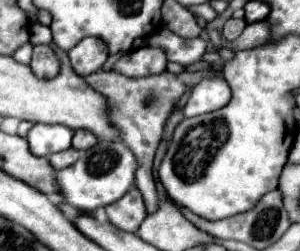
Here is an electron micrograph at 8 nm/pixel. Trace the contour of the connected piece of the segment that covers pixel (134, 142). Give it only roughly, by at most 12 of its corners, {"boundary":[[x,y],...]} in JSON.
{"boundary":[[96,71],[136,187],[156,211],[152,163],[176,101],[214,71],[130,79]]}

